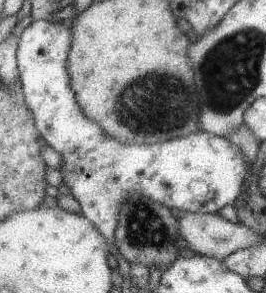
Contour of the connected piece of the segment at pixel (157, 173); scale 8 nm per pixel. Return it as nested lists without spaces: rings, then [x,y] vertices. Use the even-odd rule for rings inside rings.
[[[35,16],[33,22],[21,33],[16,57],[22,82],[22,91],[27,105],[34,111],[36,125],[46,139],[46,143],[61,154],[64,159],[61,171],[64,183],[79,202],[84,217],[106,238],[111,245],[111,254],[117,257],[118,277],[129,277],[131,264],[123,257],[115,243],[115,225],[121,205],[133,193],[139,193],[157,201],[172,211],[213,214],[226,205],[235,205],[244,191],[248,177],[250,159],[225,137],[215,136],[208,132],[194,132],[187,136],[172,138],[155,144],[123,144],[102,133],[97,122],[90,121],[82,113],[70,85],[70,75],[66,66],[69,60],[70,44],[73,40],[70,21],[59,23],[47,22]]]

